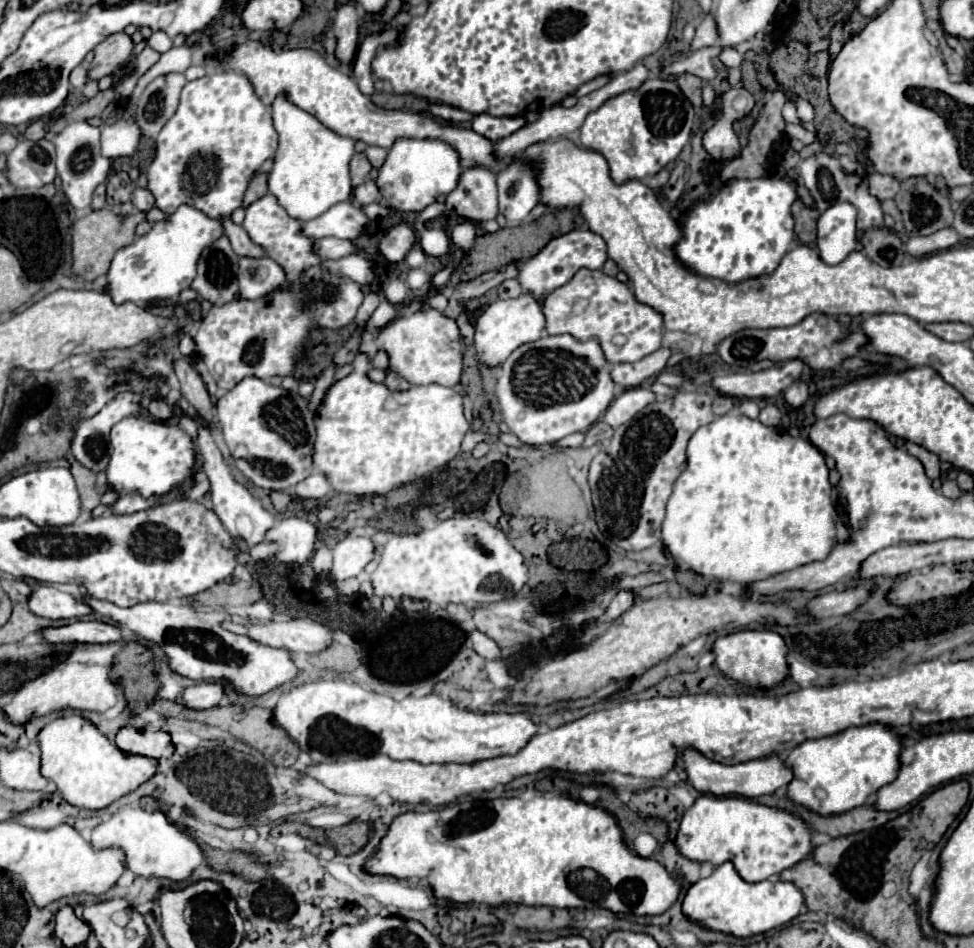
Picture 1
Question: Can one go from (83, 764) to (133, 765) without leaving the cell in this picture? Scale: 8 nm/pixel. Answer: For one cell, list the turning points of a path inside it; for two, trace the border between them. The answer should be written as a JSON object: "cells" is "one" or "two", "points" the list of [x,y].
{"cells":"one","points":[[108,761]]}

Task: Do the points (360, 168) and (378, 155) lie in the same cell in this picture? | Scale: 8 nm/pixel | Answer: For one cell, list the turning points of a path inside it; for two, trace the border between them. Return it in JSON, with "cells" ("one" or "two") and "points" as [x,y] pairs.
{"cells":"two","points":[[362,151],[365,153],[365,156],[367,156],[367,158],[369,159],[369,162],[372,164],[372,169],[374,171]]}

